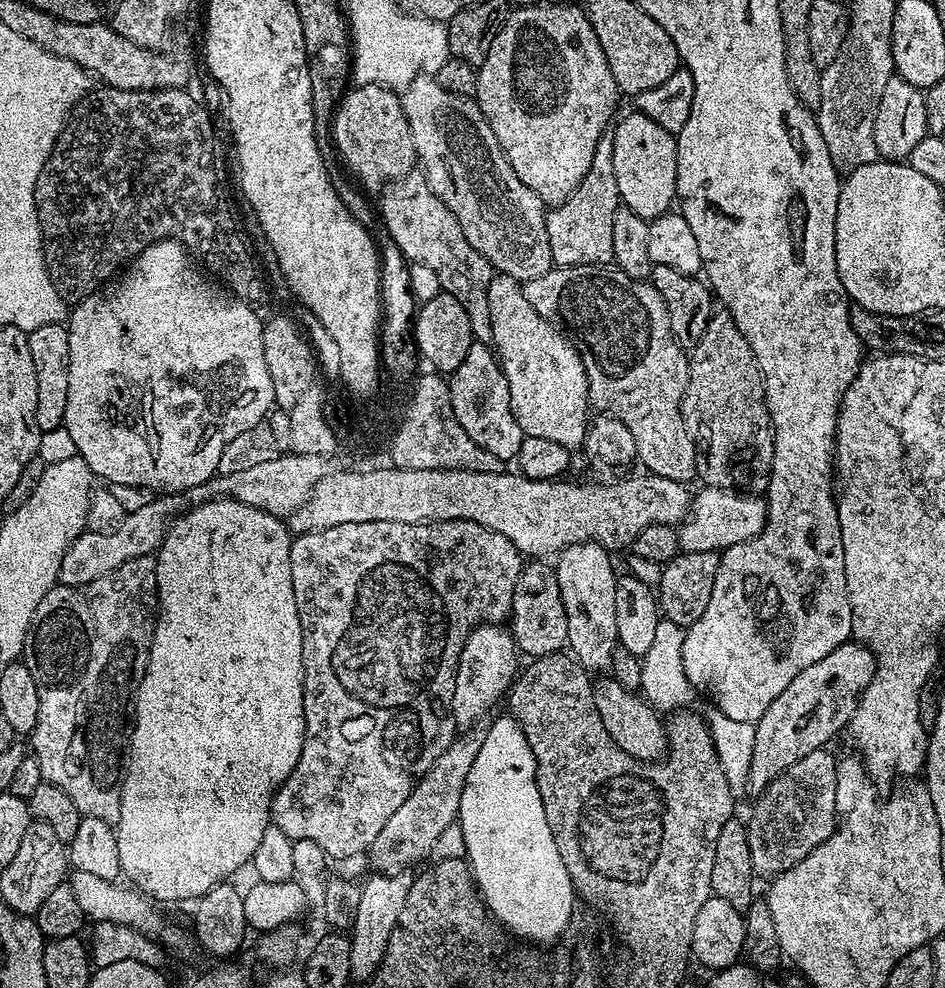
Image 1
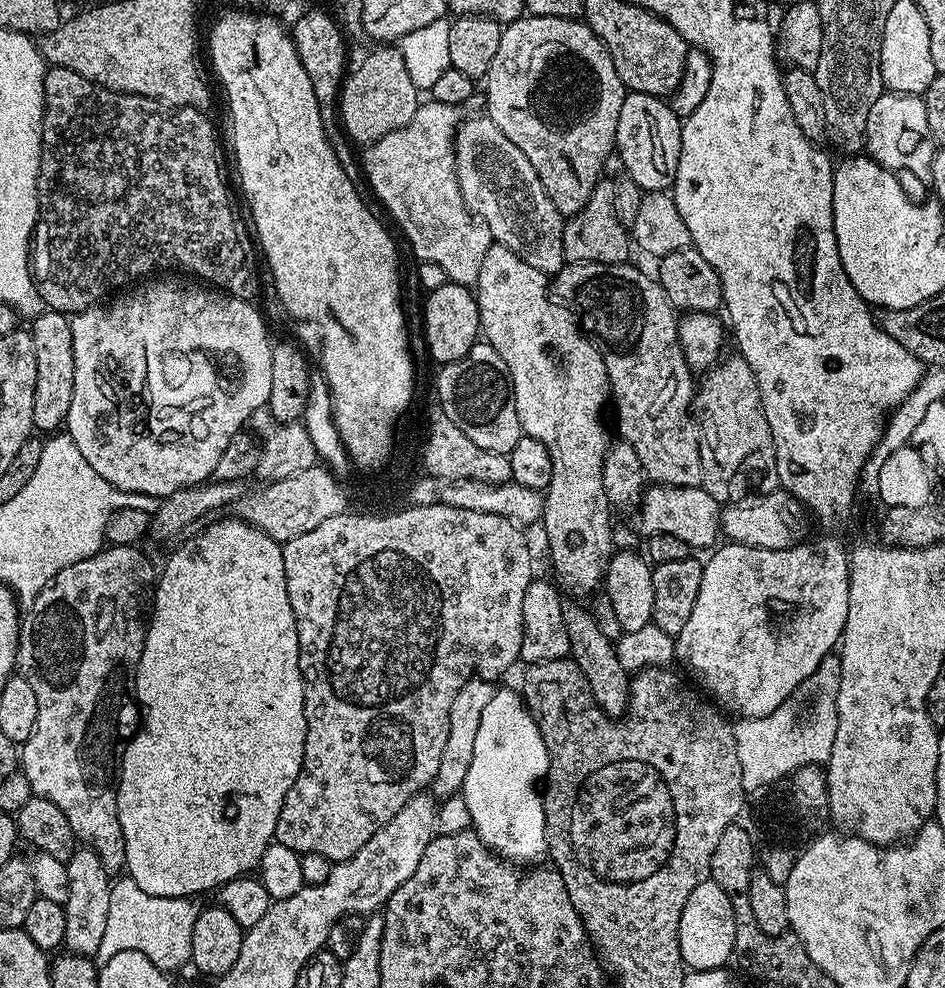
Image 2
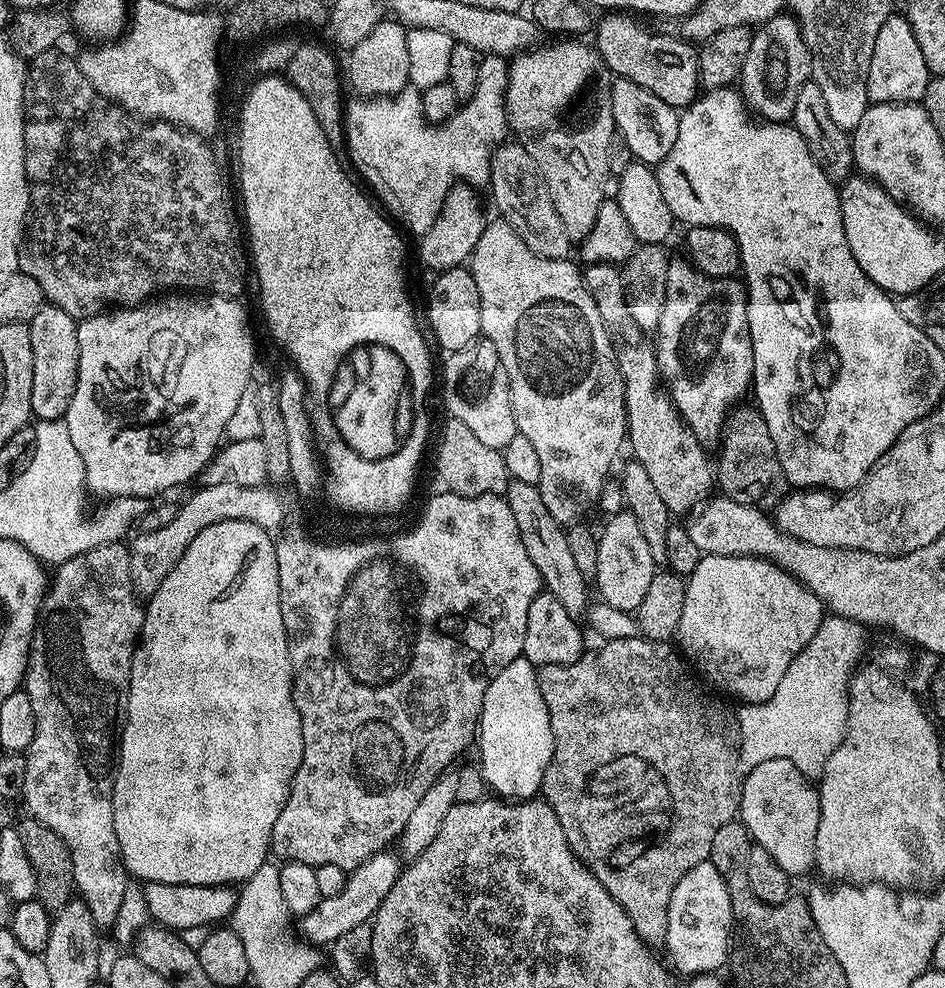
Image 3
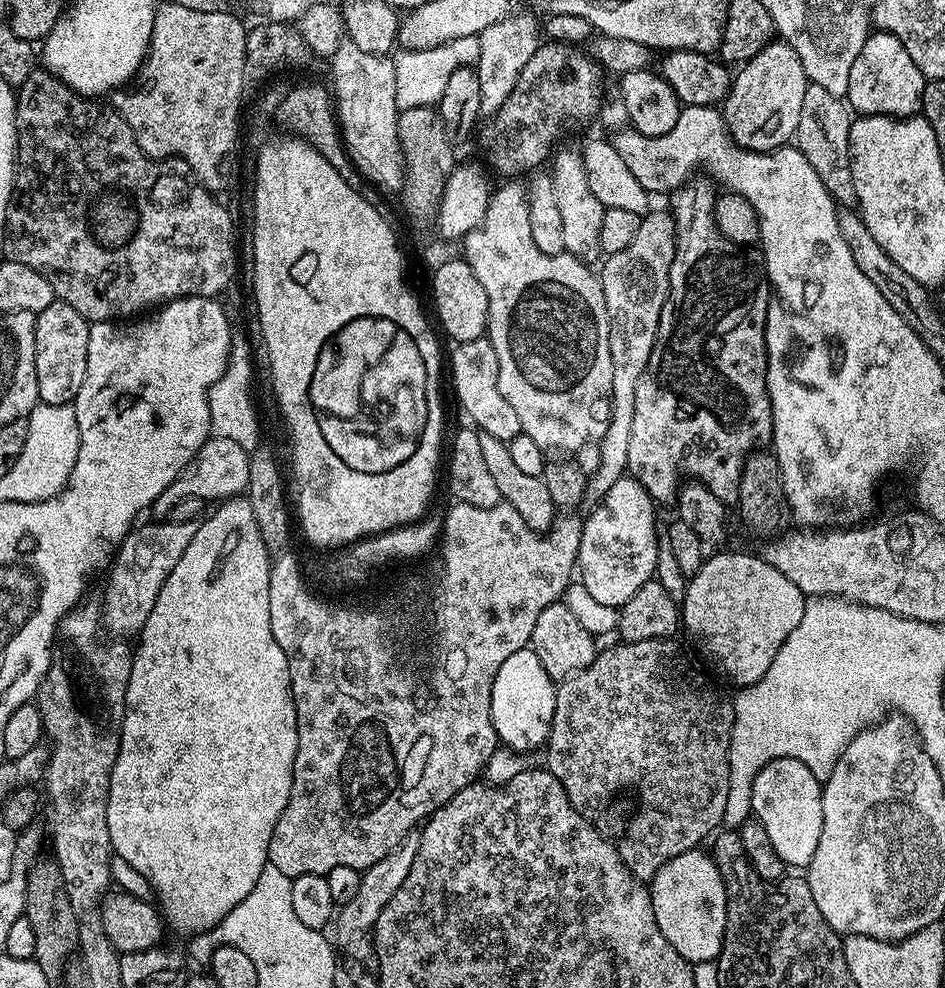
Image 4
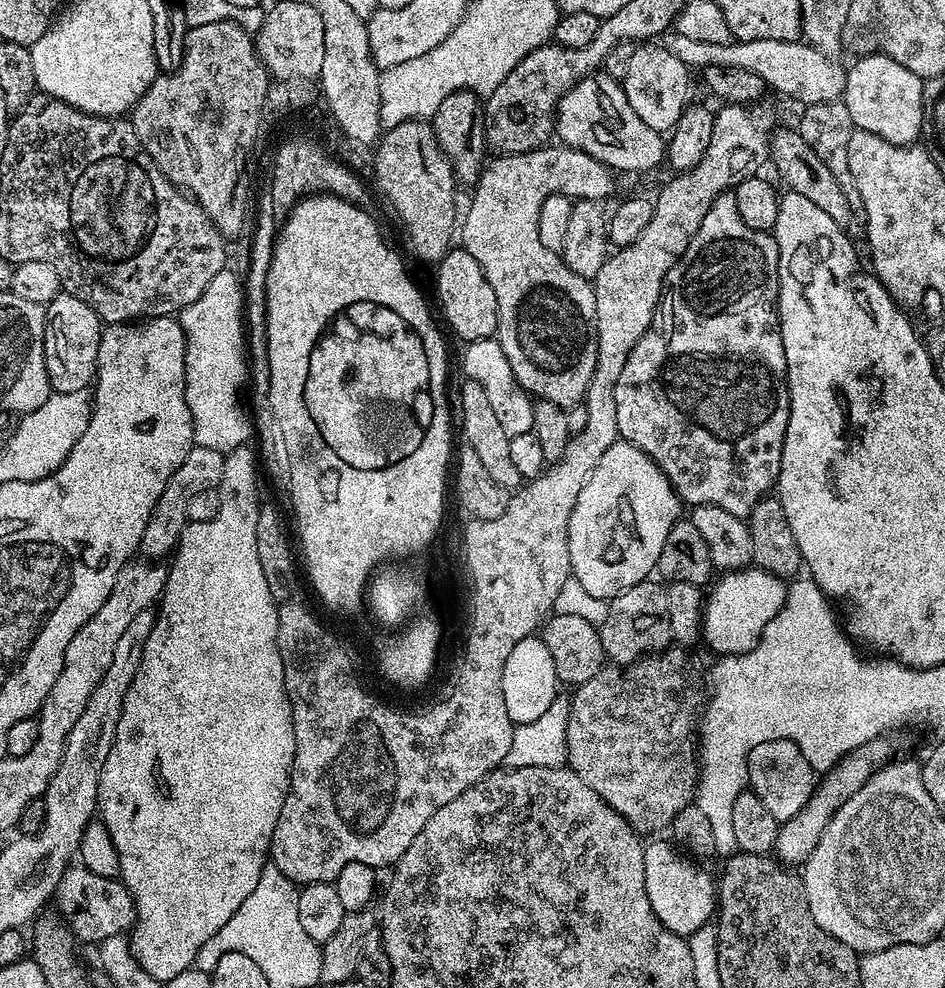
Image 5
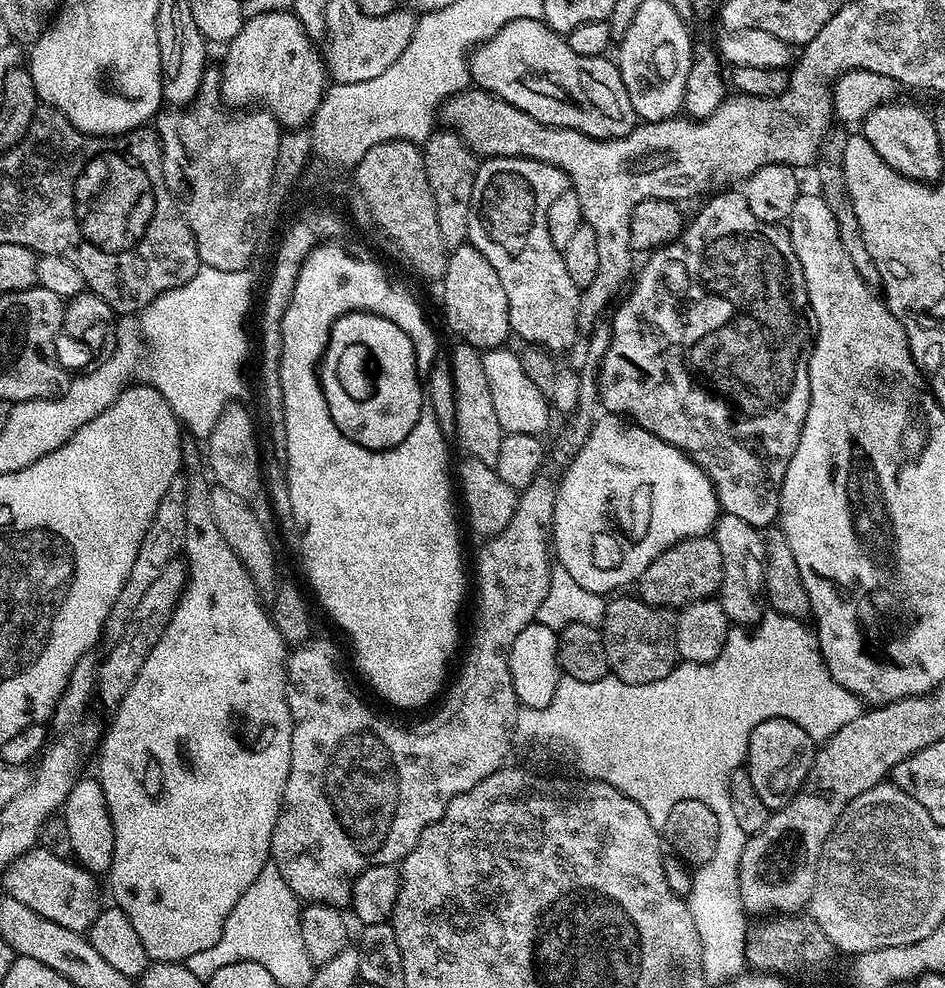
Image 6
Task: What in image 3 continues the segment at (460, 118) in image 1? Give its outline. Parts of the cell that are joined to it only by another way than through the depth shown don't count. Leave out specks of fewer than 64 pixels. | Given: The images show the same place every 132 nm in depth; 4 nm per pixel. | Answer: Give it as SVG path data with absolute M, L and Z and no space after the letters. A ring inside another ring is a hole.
M504 142L492 154L492 175L490 189L499 215L534 250L536 256L562 260L569 255L570 241L562 227L562 218L554 210L554 202L544 185L536 163L526 154L526 150L515 142ZM509 143L509 144L508 144Z

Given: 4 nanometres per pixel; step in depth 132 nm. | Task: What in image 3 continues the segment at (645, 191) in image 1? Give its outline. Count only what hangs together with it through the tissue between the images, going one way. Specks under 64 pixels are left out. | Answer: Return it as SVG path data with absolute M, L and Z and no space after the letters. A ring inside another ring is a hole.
M616 78L612 81L612 105L614 106L614 122L619 139L633 154L639 163L658 166L670 154L670 146L674 146L674 138L678 138L677 109L666 106L662 98L654 98L650 90L642 90L638 82L627 78Z

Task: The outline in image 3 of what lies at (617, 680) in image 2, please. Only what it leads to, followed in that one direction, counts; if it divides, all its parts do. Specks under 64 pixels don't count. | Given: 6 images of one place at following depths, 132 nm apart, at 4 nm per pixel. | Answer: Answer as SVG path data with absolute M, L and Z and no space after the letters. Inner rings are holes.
M509 479L506 499L510 506L510 514L514 514L518 534L522 534L522 546L526 546L530 562L538 566L541 585L547 592L554 594L554 598L558 598L562 606L566 606L570 618L579 621L590 607L590 584L582 578L582 574L578 574L578 566L574 562L574 554L570 554L565 529L556 523L550 510L546 510L546 502L542 502L542 494L537 485Z

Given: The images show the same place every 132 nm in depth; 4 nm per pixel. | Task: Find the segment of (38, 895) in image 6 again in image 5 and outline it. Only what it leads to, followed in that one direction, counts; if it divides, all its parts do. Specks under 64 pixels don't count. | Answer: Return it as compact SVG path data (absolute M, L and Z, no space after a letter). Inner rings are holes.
M69 866L64 871L56 887L54 908L81 945L98 946L106 938L125 935L136 923L136 907L124 881L102 878L102 874L94 874L83 866Z

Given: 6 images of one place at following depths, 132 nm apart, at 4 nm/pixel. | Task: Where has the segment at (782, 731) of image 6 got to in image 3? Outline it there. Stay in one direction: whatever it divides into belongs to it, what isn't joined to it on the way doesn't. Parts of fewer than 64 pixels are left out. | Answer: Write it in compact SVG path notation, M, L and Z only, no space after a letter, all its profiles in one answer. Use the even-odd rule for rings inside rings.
M771 759L748 768L740 785L739 823L748 831L749 837L786 874L793 878L813 871L816 863L816 839L820 821L820 793L817 785L786 759Z

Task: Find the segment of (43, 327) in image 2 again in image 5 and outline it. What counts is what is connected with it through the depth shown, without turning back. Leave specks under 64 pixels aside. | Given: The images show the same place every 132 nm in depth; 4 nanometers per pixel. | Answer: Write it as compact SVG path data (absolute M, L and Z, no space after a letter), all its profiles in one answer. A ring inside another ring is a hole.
M63 290L45 307L44 317L44 357L50 386L53 393L71 392L74 388L72 372L92 374L96 371L102 321L95 310L82 302L82 298Z

